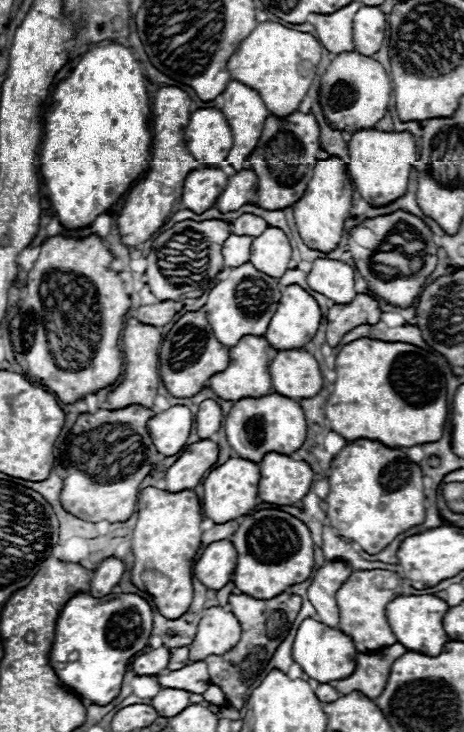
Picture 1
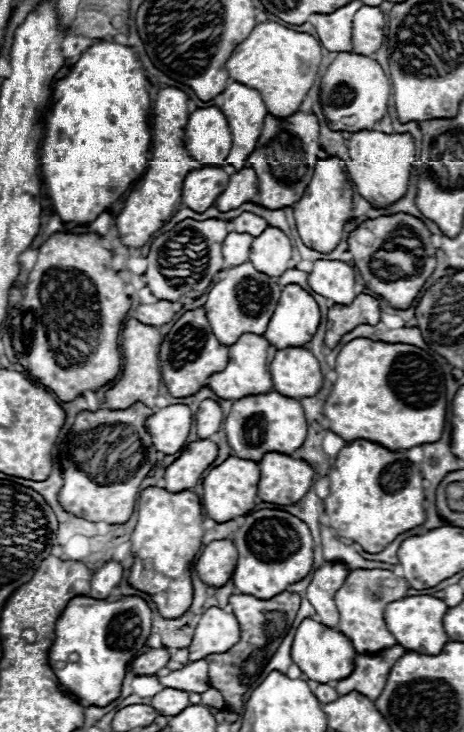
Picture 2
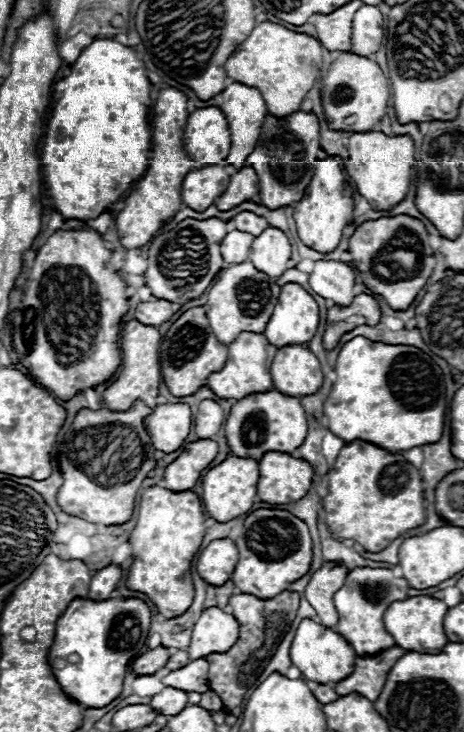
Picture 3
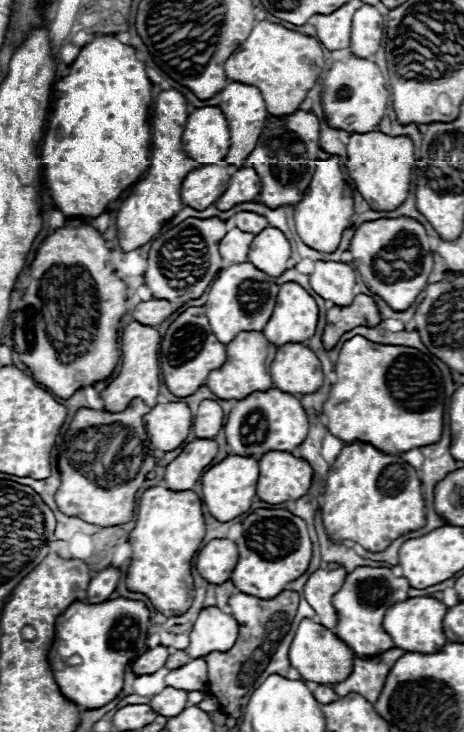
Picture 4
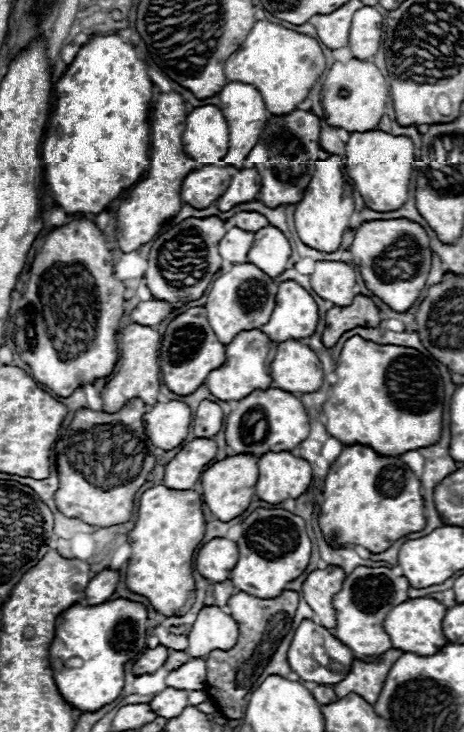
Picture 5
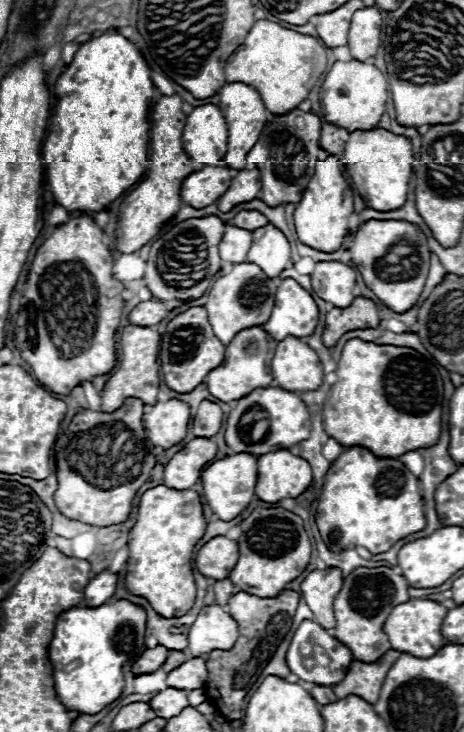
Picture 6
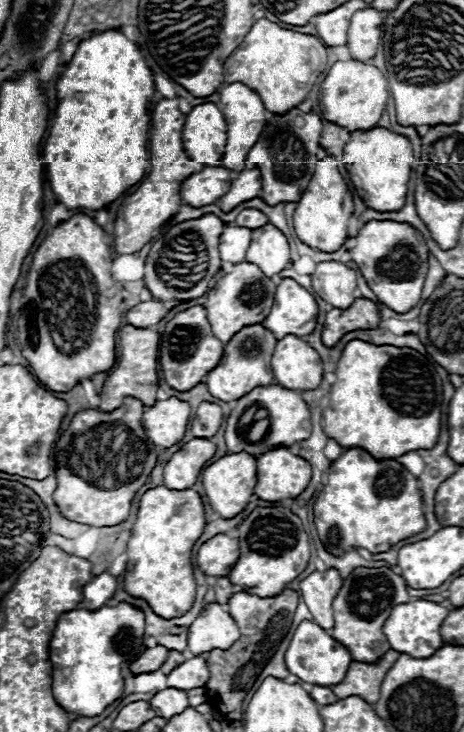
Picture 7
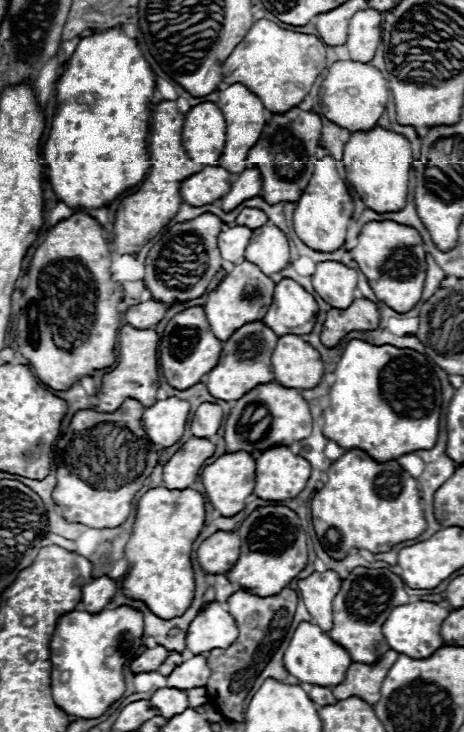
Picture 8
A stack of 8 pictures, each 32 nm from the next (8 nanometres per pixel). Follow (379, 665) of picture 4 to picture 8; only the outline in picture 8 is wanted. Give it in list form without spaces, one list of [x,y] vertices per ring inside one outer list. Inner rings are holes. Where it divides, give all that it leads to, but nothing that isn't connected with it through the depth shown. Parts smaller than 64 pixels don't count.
[[[388,650],[378,662],[374,664],[358,664],[358,662],[352,662],[348,672],[346,672],[346,678],[344,682],[332,686],[332,694],[338,698],[338,700],[344,700],[344,698],[350,698],[350,696],[358,696],[362,698],[364,702],[370,702],[370,704],[376,704],[380,700],[380,686],[382,686],[382,680],[386,676],[386,672],[390,670],[390,666],[396,662],[400,654],[394,652],[394,650]]]

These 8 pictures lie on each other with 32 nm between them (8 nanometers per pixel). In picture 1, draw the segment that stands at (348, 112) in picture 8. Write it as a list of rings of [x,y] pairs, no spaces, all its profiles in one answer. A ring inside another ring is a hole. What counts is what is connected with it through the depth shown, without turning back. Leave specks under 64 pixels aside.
[[[342,52],[332,60],[320,80],[320,104],[326,120],[330,120],[330,124],[334,126],[348,126],[334,130],[356,132],[370,129],[386,114],[392,82],[378,60],[372,60],[370,56],[362,56],[358,52]]]

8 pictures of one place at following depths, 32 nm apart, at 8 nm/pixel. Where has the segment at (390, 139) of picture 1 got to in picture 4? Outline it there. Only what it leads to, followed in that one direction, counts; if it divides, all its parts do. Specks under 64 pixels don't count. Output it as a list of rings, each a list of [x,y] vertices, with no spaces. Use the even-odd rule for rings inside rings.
[[[354,132],[350,136],[350,142],[346,146],[347,159],[344,162],[347,175],[356,182],[356,190],[362,194],[362,198],[370,204],[372,210],[394,210],[394,206],[400,206],[410,188],[410,174],[414,166],[414,144],[408,136],[388,136],[382,132]]]

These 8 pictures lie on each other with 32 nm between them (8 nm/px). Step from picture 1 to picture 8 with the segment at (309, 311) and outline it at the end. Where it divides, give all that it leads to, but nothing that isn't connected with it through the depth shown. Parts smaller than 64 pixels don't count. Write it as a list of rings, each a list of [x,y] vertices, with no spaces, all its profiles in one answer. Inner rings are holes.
[[[284,278],[274,288],[274,302],[262,320],[278,338],[282,334],[310,334],[316,324],[318,304],[292,278]]]

